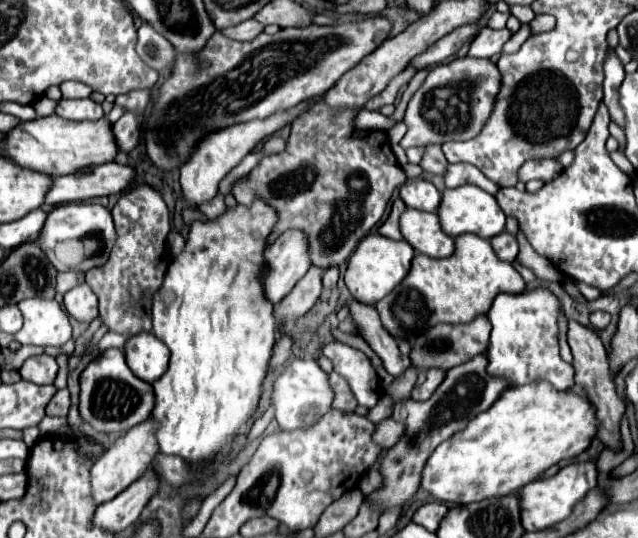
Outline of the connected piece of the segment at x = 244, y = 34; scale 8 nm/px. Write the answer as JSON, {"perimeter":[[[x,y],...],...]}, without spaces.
{"perimeter":[[[251,18],[251,20],[245,20],[245,22],[237,24],[237,26],[225,28],[221,32],[223,32],[223,36],[227,36],[231,40],[253,40],[257,34],[263,32],[263,24],[259,24],[257,20]]]}

